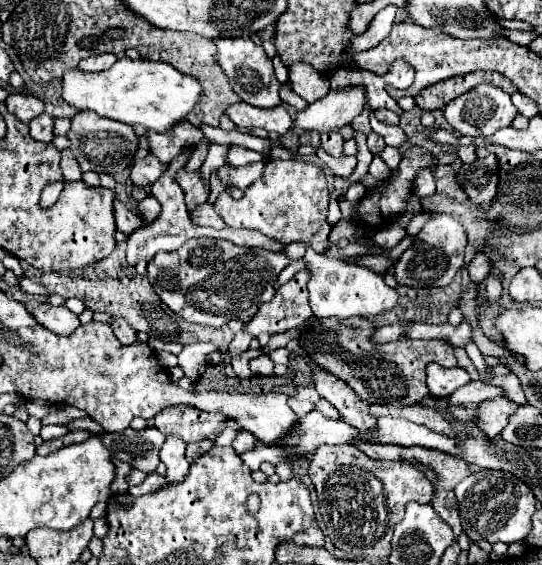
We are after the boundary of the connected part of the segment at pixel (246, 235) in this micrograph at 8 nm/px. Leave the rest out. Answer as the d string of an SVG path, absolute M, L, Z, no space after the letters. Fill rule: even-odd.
M186 143L184 149L182 149L182 153L180 153L176 159L170 161L168 171L152 185L150 191L152 191L152 195L160 201L162 211L160 211L160 215L158 215L150 225L146 225L144 229L138 229L136 233L132 233L132 237L128 237L128 241L126 241L126 245L128 245L128 247L126 247L126 259L128 259L128 263L130 263L130 265L136 265L136 263L142 261L142 259L144 259L144 261L150 261L158 251L174 251L174 249L180 249L180 245L184 245L184 243L186 243L188 239L192 239L192 237L216 237L216 239L232 241L232 243L236 243L236 245L264 247L264 249L270 249L270 251L274 251L274 253L280 253L280 245L272 245L272 241L264 241L264 237L260 237L260 233L252 233L250 229L232 229L232 227L212 229L212 227L198 227L198 225L192 223L184 201L180 201L180 195L184 195L184 193L182 193L182 189L180 189L180 187L176 185L176 181L174 181L176 169L182 169L182 167L188 163L188 159L190 159L190 149L192 149L192 147L194 147L194 145Z

